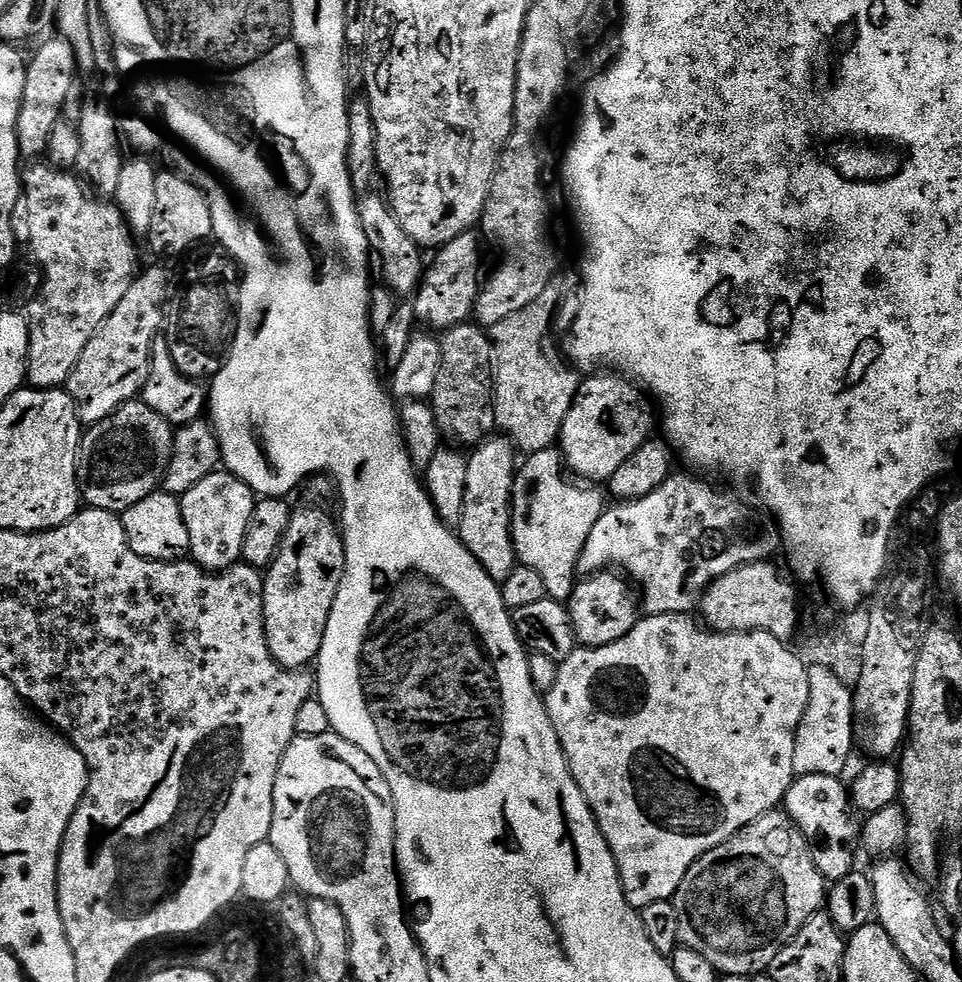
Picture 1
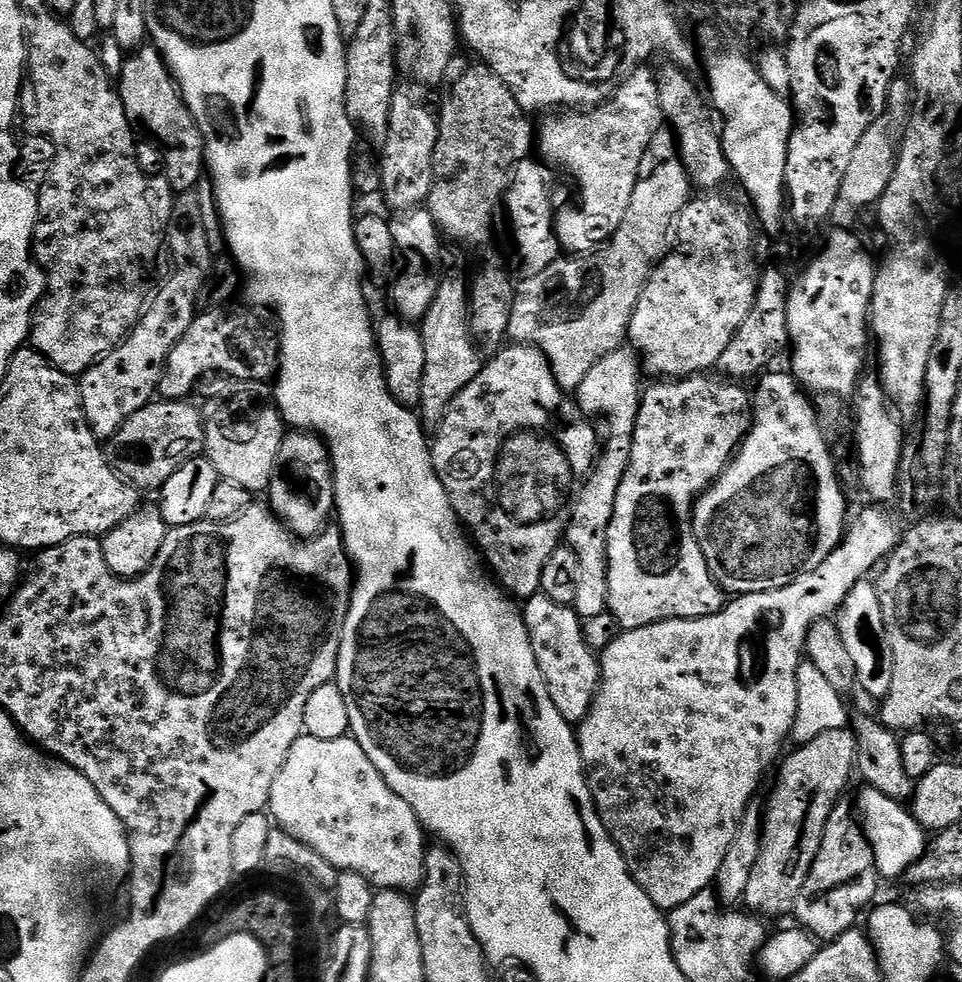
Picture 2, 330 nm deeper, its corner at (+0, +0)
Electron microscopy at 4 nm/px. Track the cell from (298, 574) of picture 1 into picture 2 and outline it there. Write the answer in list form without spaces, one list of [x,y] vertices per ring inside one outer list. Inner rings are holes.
[[[303,430],[287,433],[280,447],[278,471],[266,489],[267,503],[276,517],[283,522],[289,532],[297,538],[311,538],[320,535],[329,527],[328,519],[333,519],[336,506],[336,482],[332,474],[332,453],[319,436]]]

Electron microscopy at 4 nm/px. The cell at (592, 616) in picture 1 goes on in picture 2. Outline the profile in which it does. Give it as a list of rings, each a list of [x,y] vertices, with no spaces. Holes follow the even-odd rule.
[[[697,374],[683,378],[668,378],[663,382],[652,382],[643,389],[638,410],[638,422],[634,426],[634,438],[630,450],[630,462],[626,466],[626,474],[622,474],[622,486],[618,486],[618,498],[614,498],[614,514],[608,527],[608,611],[618,618],[621,629],[641,628],[657,624],[663,620],[697,620],[703,616],[713,616],[724,609],[726,593],[710,574],[706,566],[706,558],[702,554],[702,546],[698,546],[698,538],[692,525],[692,509],[697,500],[712,487],[736,455],[739,447],[748,435],[752,423],[753,397],[743,383],[733,382],[728,378],[715,380],[712,374]]]

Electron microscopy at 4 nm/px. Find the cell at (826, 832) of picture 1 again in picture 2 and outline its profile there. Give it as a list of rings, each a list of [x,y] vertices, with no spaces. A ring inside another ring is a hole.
[[[864,786],[860,797],[854,800],[858,809],[860,824],[864,828],[866,838],[874,850],[876,871],[885,881],[903,877],[924,856],[926,833],[919,822],[912,817],[911,811],[901,801],[886,798],[886,794]]]

